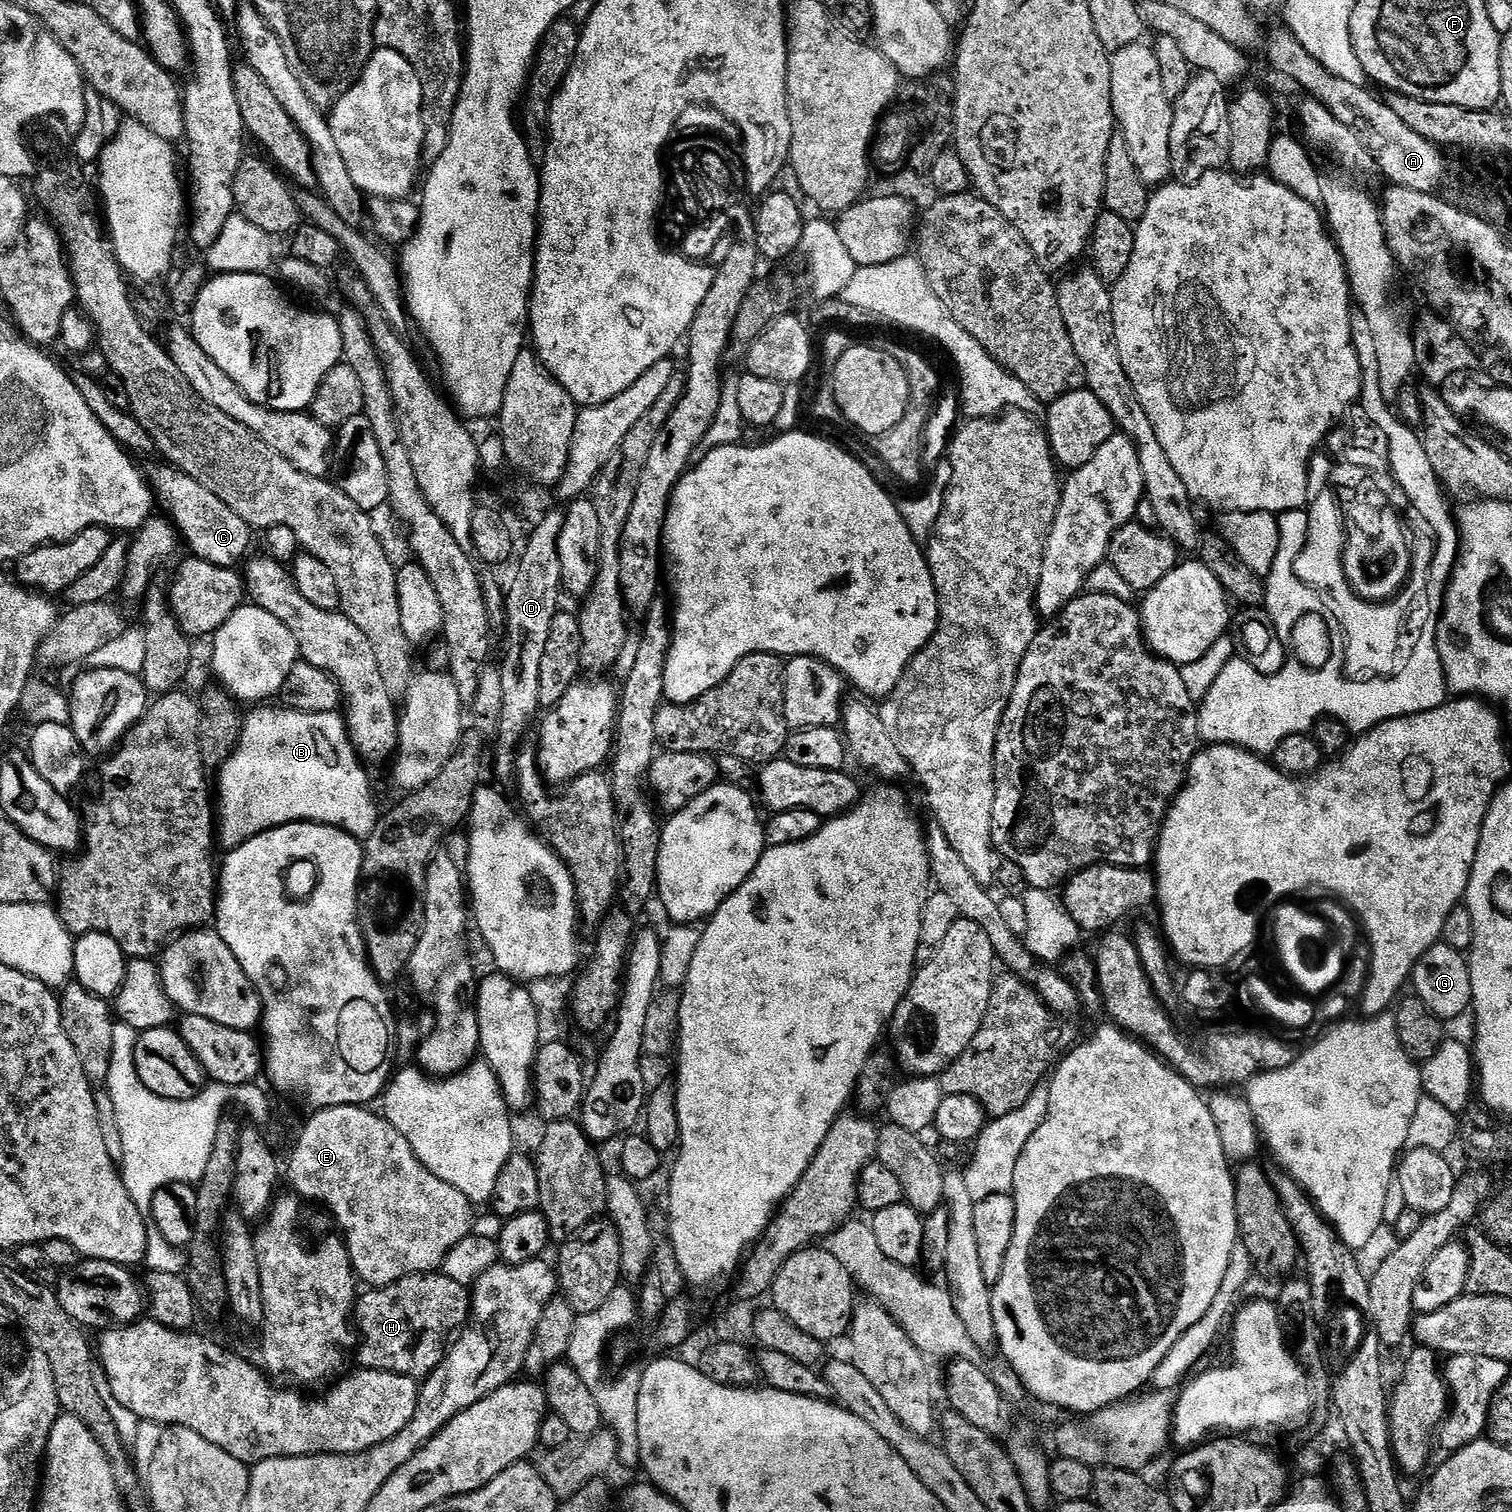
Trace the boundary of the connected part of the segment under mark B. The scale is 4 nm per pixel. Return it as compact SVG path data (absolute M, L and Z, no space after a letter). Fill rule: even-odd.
M256 706L243 722L242 738L236 752L220 765L220 800L218 796L218 836L224 839L225 849L239 848L252 836L283 824L328 824L367 841L376 828L378 811L372 797L372 784L363 772L362 761L348 735L345 717L339 711L326 714L306 714L293 708Z

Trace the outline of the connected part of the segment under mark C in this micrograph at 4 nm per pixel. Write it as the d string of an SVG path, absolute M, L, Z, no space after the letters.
M159 462L146 468L146 479L155 495L164 503L167 515L170 517L177 533L188 539L192 547L191 555L198 560L205 560L219 568L235 569L245 563L248 551L252 548L254 529L247 524L218 494L210 494L202 482L194 482L186 473L179 472L167 462Z

